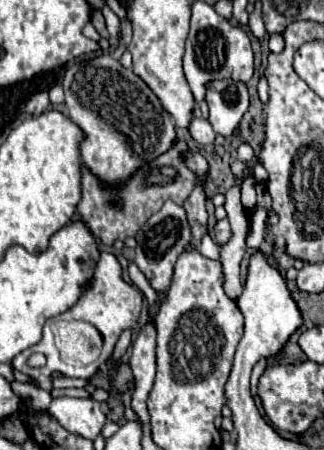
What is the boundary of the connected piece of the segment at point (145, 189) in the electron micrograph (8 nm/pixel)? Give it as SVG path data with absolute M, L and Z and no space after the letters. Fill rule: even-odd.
M177 141L167 153L163 153L161 157L157 157L155 161L151 161L143 171L139 169L127 185L123 185L117 191L111 189L103 189L99 179L95 175L89 173L89 169L83 167L83 179L81 179L81 189L83 189L83 197L77 205L77 213L81 215L81 219L89 225L91 233L103 243L103 245L113 245L113 241L117 239L127 239L127 237L135 237L135 233L141 229L141 225L145 223L145 219L149 219L149 215L153 215L153 211L161 209L161 203L165 203L167 199L175 201L177 205L183 205L183 201L191 195L191 191L197 187L199 177L183 163L183 153L189 151L185 141ZM113 201L121 201L123 203L123 211L115 211L111 207Z

